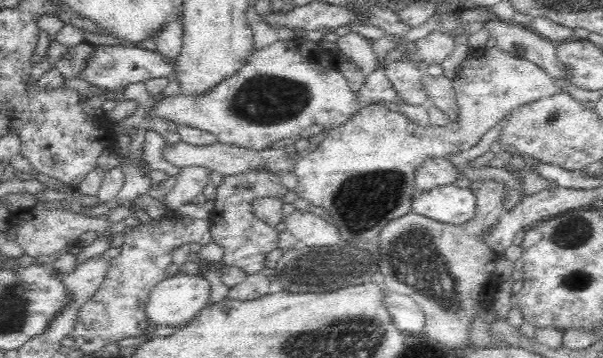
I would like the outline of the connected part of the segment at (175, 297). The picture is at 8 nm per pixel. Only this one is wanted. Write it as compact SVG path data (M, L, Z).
M176 275L162 280L151 291L149 298L145 301L144 313L148 323L156 327L172 327L180 329L188 325L205 303L208 303L210 286L204 277L198 275Z

